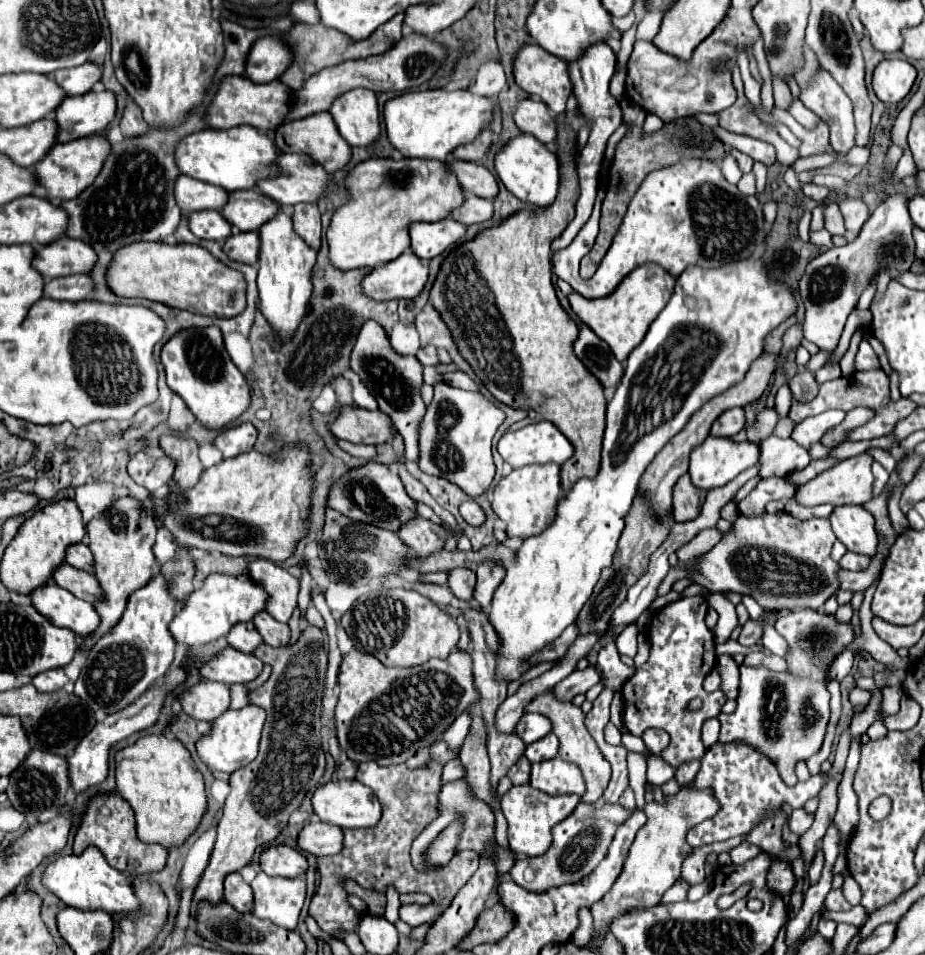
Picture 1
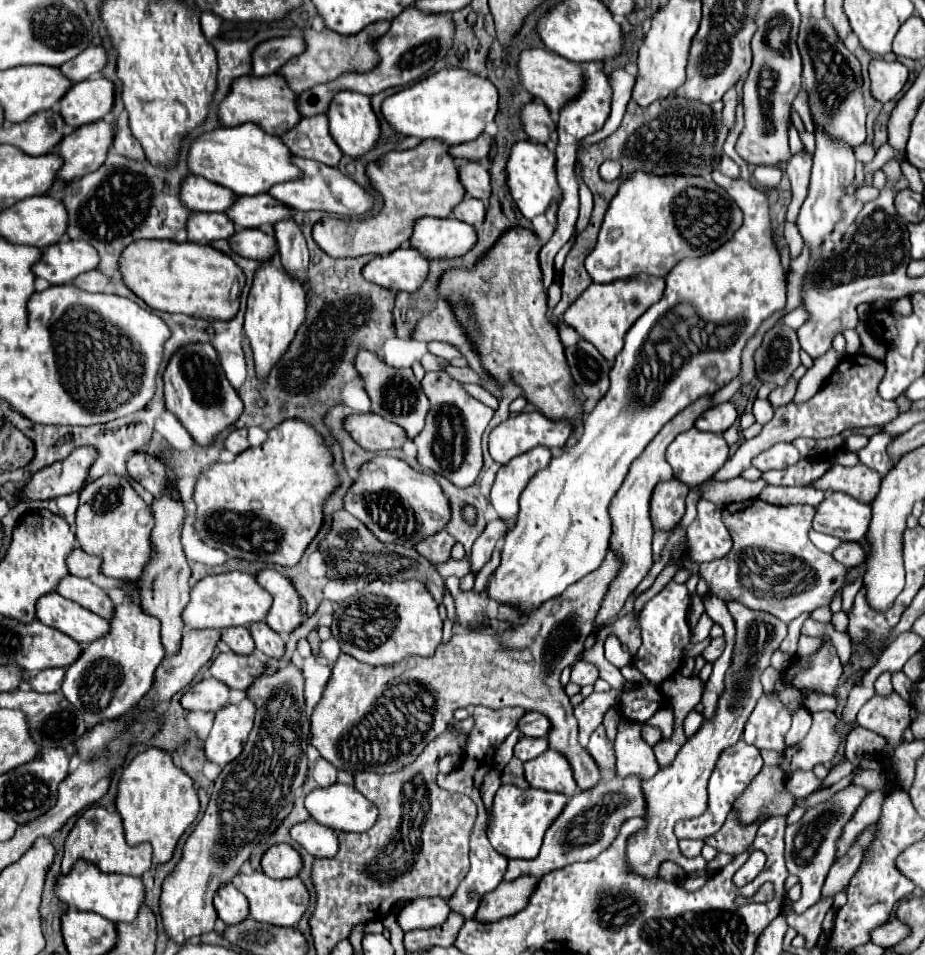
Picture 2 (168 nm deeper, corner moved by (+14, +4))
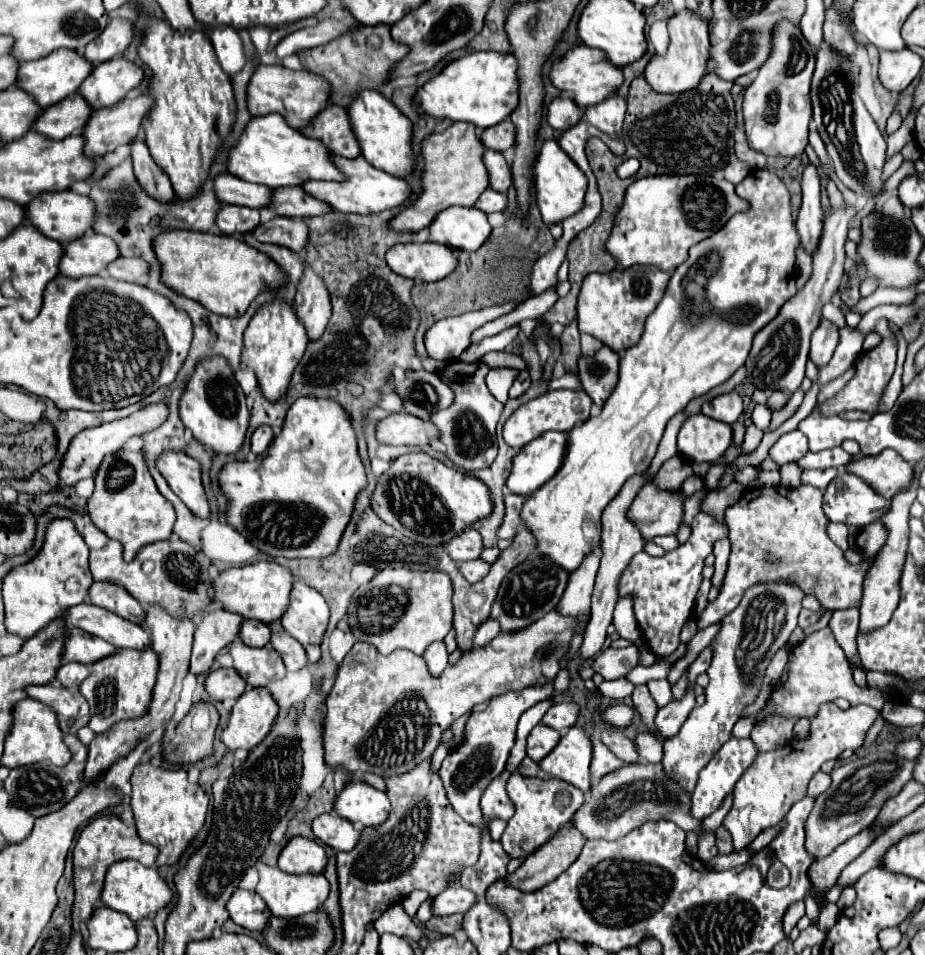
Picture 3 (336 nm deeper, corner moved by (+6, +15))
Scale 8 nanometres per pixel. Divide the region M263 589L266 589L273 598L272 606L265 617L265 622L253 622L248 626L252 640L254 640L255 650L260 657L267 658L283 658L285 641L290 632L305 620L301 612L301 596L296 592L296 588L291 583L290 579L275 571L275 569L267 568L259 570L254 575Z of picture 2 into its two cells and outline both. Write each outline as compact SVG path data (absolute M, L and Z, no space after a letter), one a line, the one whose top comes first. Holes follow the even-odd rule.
M262 569L253 576L273 598L265 623L276 631L276 634L287 638L290 632L302 625L305 620L301 612L301 596L296 592L290 579L275 569Z
M253 622L247 628L254 640L255 650L260 657L283 658L286 637L276 634L265 622Z

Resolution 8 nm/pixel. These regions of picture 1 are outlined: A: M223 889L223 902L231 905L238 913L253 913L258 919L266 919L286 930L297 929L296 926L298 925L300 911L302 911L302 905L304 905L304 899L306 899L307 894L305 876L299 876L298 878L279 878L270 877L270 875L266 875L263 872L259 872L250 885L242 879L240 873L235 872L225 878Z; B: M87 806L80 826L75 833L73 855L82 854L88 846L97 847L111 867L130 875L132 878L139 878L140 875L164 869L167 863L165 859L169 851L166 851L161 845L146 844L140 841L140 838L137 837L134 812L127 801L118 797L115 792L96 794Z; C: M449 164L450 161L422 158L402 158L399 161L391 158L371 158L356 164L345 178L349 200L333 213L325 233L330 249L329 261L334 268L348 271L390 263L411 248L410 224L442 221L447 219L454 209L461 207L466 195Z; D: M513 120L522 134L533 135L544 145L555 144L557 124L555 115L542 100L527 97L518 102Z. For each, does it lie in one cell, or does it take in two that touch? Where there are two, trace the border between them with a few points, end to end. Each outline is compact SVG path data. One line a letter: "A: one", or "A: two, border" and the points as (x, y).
A: two, border (250, 885), (253, 896), (253, 912)
B: one
C: one
D: one

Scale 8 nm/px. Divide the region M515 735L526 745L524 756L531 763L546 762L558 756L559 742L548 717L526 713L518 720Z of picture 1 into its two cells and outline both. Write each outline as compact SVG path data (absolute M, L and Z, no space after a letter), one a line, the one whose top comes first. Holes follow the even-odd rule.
M526 713L518 720L515 729L515 735L522 739L526 746L534 741L539 741L549 733L553 732L552 723L548 717L541 713Z
M551 732L539 741L534 741L526 746L524 756L531 763L546 762L553 757L558 756L559 742L555 732Z

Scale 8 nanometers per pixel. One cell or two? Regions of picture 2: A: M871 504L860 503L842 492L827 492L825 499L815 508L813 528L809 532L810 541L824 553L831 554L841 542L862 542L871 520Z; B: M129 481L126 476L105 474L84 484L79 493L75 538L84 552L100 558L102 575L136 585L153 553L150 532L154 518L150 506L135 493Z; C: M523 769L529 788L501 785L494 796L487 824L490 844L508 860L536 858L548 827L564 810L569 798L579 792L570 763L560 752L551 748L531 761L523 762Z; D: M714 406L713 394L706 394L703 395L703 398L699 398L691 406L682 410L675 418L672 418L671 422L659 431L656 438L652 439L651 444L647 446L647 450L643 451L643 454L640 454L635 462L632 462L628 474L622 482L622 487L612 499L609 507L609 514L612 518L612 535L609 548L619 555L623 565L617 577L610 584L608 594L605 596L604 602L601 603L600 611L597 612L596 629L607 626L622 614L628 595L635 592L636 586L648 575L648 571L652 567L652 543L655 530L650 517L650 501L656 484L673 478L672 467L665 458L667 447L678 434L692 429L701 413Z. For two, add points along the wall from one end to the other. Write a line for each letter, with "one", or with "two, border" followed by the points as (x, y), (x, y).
A: two, border (812, 528), (835, 536), (840, 542)
B: one
C: two, border (529, 787), (562, 792), (569, 797)
D: one

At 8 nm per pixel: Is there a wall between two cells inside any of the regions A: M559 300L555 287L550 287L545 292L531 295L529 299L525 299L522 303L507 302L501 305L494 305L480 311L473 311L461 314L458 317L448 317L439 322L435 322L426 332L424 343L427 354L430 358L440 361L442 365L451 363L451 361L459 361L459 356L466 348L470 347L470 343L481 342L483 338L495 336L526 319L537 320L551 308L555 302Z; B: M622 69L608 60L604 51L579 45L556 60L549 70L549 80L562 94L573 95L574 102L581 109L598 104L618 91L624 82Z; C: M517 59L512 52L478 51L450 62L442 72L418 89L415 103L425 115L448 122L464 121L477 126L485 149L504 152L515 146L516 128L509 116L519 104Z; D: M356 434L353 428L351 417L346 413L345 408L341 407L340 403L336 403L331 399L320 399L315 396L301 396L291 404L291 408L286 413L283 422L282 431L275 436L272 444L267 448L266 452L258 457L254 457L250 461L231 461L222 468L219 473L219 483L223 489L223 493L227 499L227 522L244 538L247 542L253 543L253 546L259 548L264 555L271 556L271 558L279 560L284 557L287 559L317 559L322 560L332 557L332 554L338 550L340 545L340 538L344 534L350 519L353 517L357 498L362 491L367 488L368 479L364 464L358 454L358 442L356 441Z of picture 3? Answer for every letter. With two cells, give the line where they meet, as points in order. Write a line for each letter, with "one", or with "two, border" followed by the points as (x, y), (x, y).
A: two, border (519, 304), (510, 311), (480, 325), (470, 335), (471, 342)
B: one
C: two, border (507, 120), (499, 121), (479, 130)
D: one

